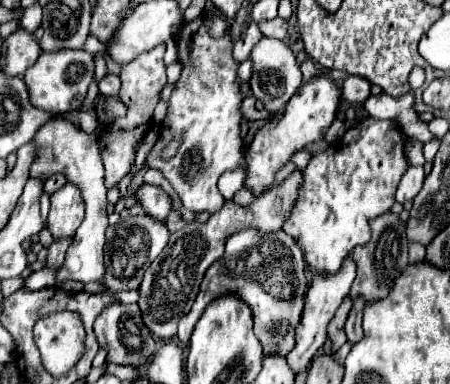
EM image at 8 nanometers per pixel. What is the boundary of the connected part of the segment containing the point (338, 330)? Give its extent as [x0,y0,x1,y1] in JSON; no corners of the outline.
[328,297,352,351]

